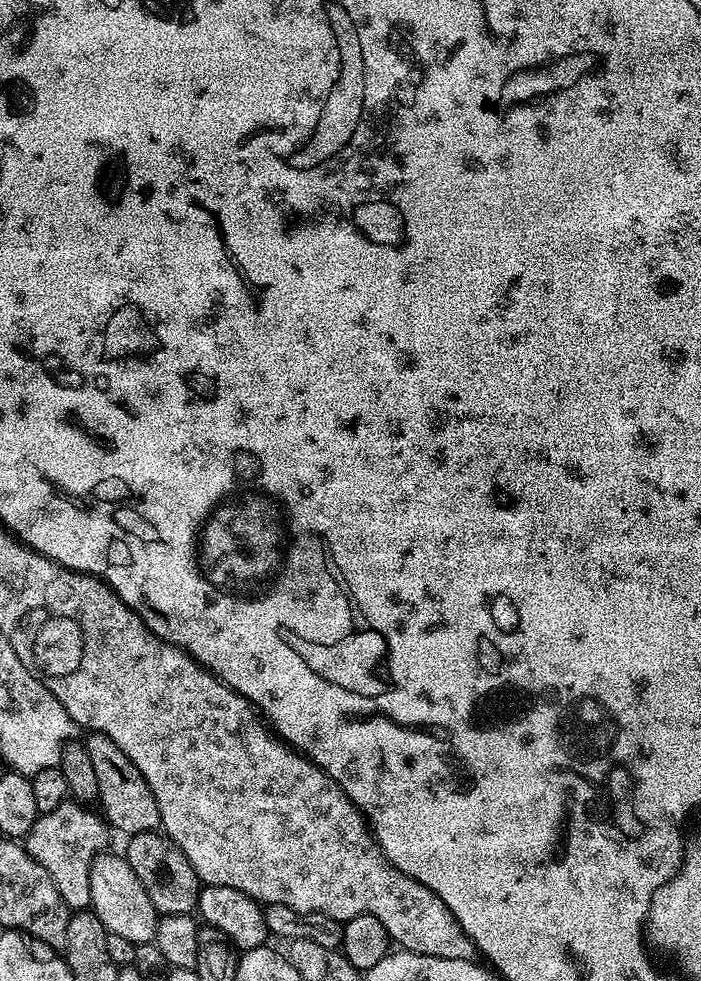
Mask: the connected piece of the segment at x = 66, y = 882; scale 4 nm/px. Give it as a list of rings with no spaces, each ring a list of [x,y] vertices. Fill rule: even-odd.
[[[65,802],[58,810],[50,810],[37,815],[34,826],[30,826],[27,836],[23,837],[24,849],[54,878],[58,894],[68,903],[69,909],[84,910],[92,903],[90,896],[90,872],[97,857],[105,851],[108,844],[107,823],[95,811],[82,804]]]

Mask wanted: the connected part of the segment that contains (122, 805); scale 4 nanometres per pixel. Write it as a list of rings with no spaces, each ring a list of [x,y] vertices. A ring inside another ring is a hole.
[[[93,732],[87,738],[86,747],[98,777],[98,808],[103,819],[115,831],[117,828],[124,832],[125,837],[157,831],[160,828],[158,802],[154,802],[154,794],[150,786],[146,786],[146,778],[142,778],[138,766],[134,766],[134,762],[130,762],[130,758],[126,758],[126,754],[101,732]]]

